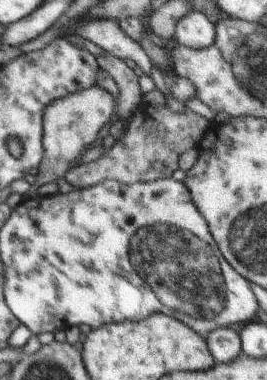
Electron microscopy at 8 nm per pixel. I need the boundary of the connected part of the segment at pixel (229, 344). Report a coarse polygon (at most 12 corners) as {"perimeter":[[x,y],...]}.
{"perimeter":[[218,326],[205,340],[216,364],[242,352],[239,333]]}

